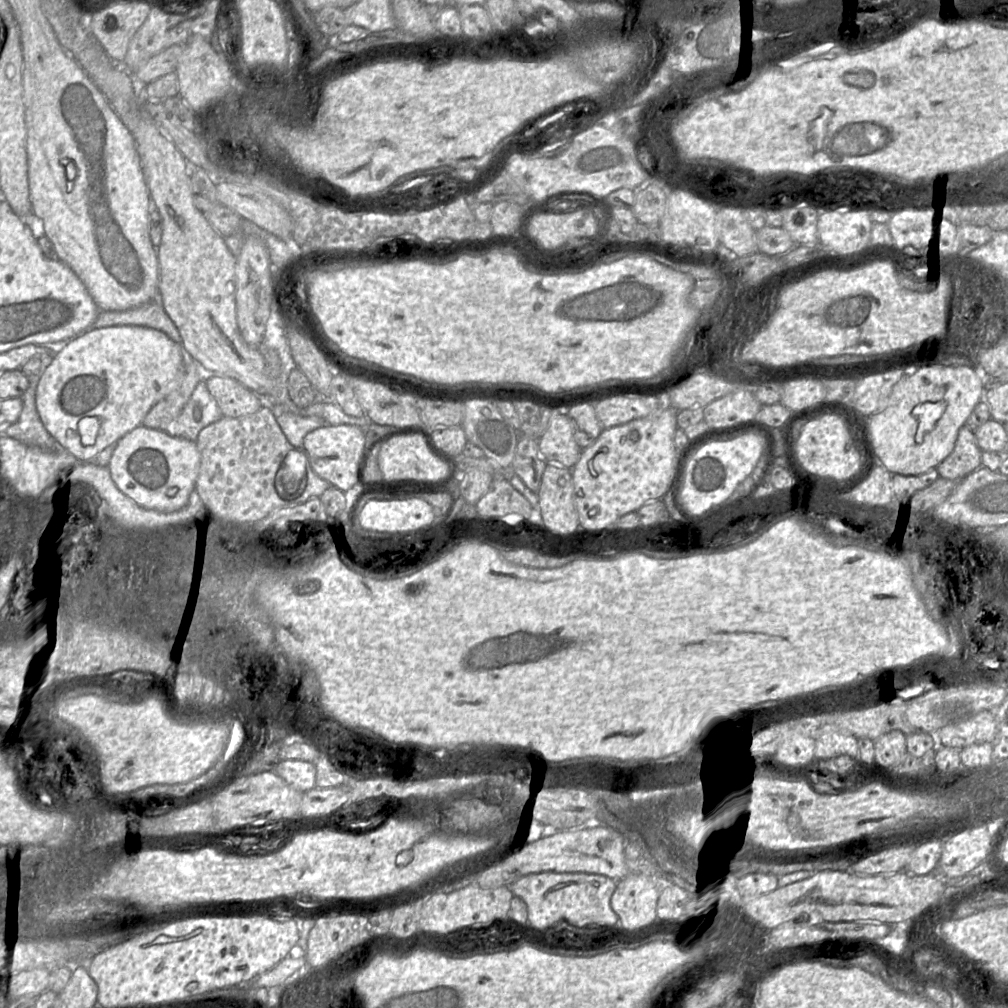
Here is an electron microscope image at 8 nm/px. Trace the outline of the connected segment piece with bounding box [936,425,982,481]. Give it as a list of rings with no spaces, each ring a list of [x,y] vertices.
[[[964,425],[958,432],[954,450],[936,470],[941,478],[961,481],[982,466],[981,455],[974,431]]]

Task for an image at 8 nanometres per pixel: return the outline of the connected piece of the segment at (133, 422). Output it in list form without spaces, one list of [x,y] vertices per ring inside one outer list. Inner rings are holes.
[[[133,325],[110,326],[96,329],[87,329],[75,336],[62,350],[56,353],[43,372],[36,388],[36,410],[47,432],[65,449],[75,464],[87,464],[106,447],[115,444],[123,436],[141,425],[149,410],[174,391],[184,378],[184,350],[182,344],[171,340],[164,332]]]

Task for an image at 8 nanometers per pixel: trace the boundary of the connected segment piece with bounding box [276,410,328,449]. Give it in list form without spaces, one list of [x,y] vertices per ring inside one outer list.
[[[276,410],[276,420],[288,442],[297,449],[302,449],[305,436],[320,427],[328,425],[320,417],[307,417],[292,411]]]

